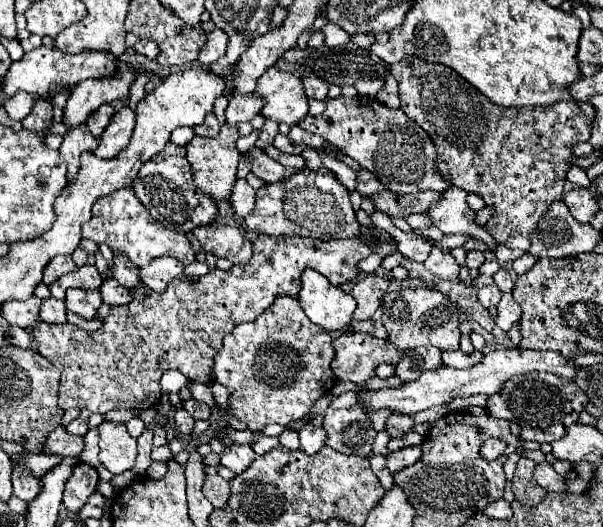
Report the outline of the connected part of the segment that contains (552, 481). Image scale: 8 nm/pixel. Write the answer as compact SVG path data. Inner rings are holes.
M542 462L534 468L534 480L546 490L546 492L564 492L566 490L566 482L560 474L554 472L552 464Z

